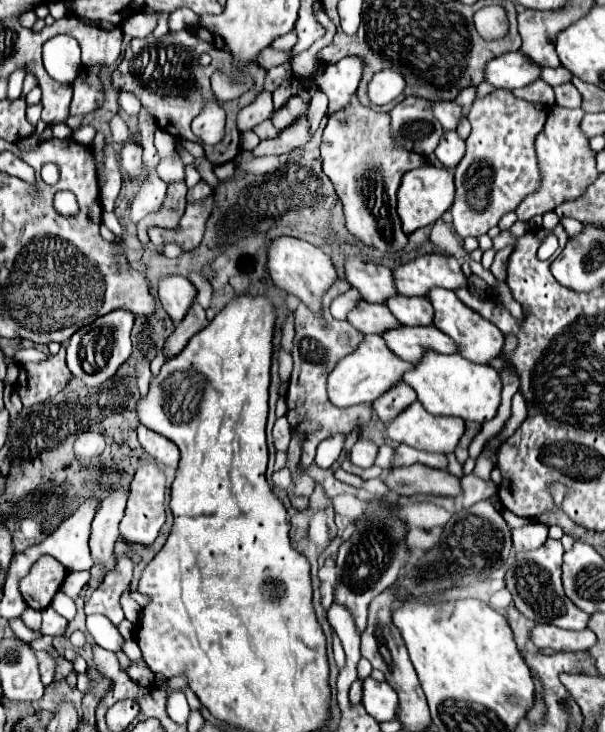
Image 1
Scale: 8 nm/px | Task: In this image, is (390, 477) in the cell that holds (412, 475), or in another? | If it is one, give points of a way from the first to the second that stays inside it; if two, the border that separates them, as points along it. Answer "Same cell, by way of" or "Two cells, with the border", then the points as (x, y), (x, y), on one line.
Same cell, by way of (401, 474)

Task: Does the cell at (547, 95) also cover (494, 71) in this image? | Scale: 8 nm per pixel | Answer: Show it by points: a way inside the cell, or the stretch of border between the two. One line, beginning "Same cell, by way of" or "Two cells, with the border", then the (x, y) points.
Two cells, with the border (513, 92), (516, 89), (530, 85), (530, 83), (540, 78)

